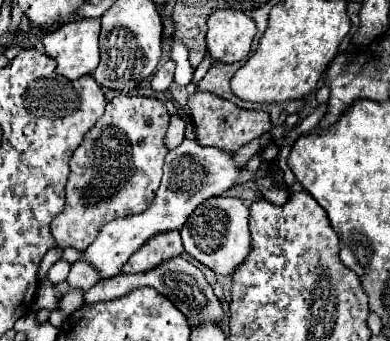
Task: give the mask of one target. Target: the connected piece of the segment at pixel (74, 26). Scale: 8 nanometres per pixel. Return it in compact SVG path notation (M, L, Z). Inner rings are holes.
M76 19L46 33L42 41L46 55L56 61L58 73L76 81L82 75L92 75L98 67L98 37L100 19Z

